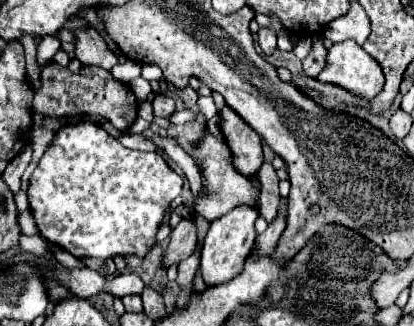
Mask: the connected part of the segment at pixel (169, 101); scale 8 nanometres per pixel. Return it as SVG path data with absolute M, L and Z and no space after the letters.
M157 94L157 98L153 100L153 110L155 110L155 116L169 118L175 112L175 100L165 94Z

